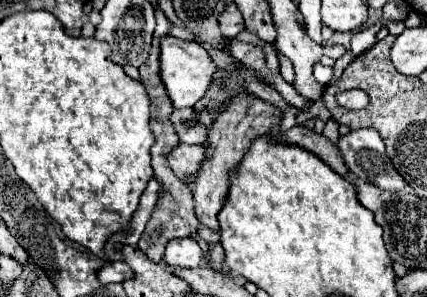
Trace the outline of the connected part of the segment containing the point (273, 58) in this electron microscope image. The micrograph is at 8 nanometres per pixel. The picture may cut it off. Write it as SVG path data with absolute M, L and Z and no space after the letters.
M236 37L236 39L230 39L230 55L236 57L238 61L242 61L244 65L256 69L260 73L260 77L284 97L286 103L294 105L296 109L310 107L308 99L298 95L296 89L280 77L280 73L278 73L278 51L276 51L274 43L248 45Z

